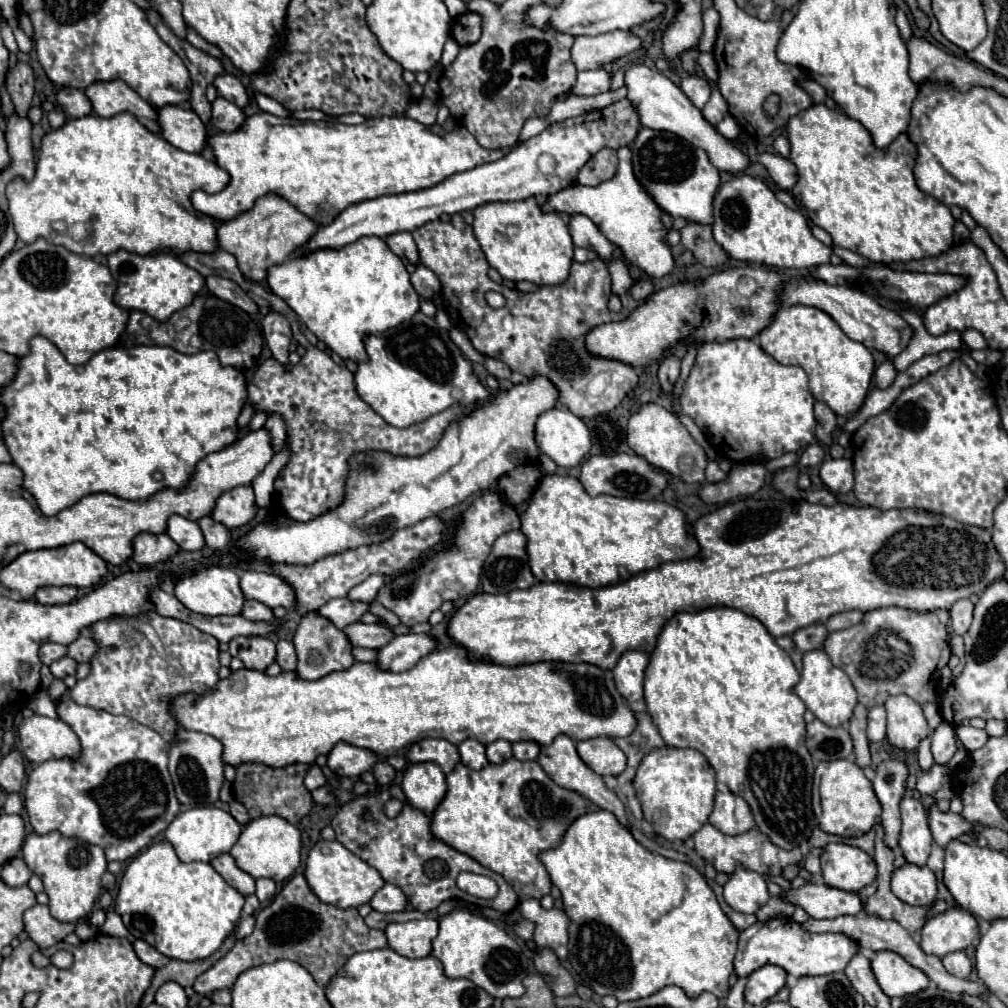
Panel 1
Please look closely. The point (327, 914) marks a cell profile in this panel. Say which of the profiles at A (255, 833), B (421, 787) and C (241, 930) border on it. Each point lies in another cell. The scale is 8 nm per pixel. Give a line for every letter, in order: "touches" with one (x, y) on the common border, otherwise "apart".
A: touches (288, 878)
B: apart
C: touches (250, 932)

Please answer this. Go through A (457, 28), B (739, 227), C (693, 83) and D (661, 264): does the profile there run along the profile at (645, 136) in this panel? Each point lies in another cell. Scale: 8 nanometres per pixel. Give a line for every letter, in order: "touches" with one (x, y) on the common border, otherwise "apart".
A: apart
B: touches (712, 204)
C: apart
D: touches (645, 189)

